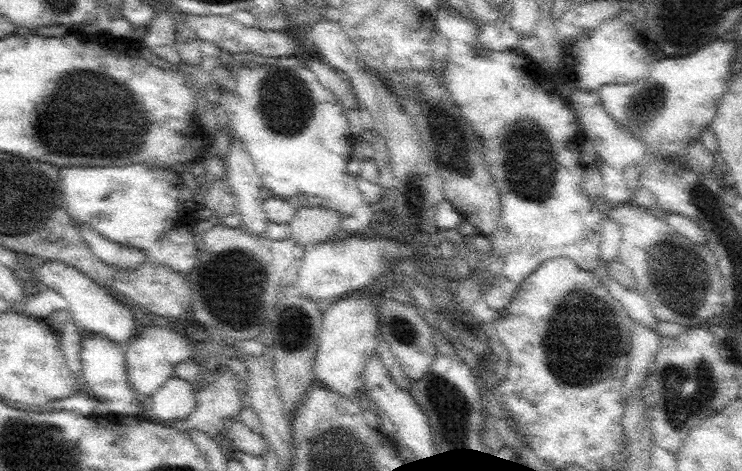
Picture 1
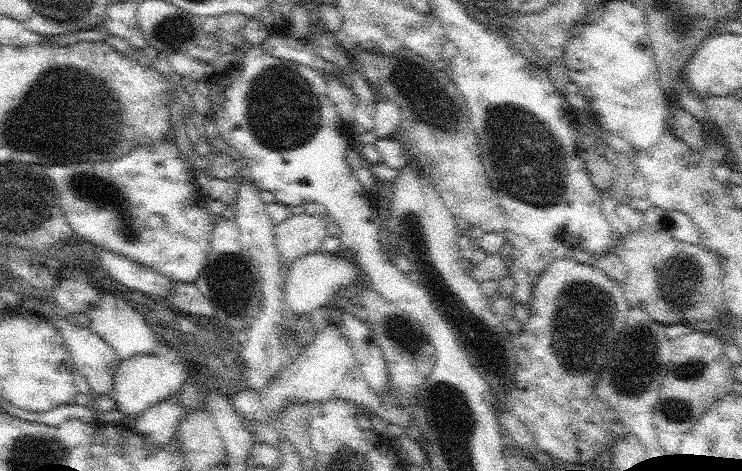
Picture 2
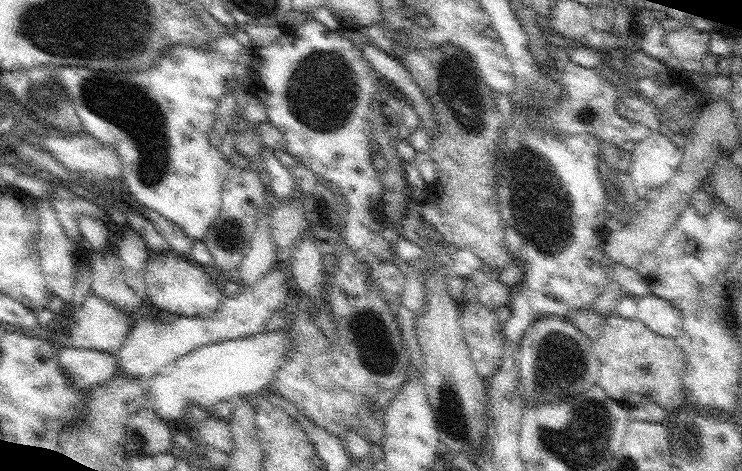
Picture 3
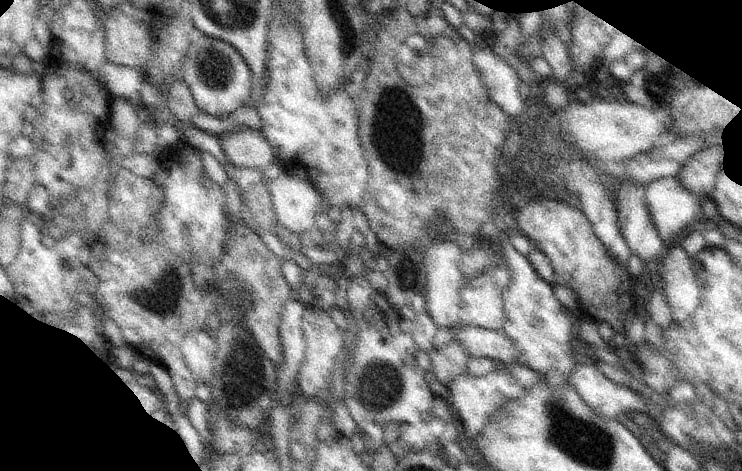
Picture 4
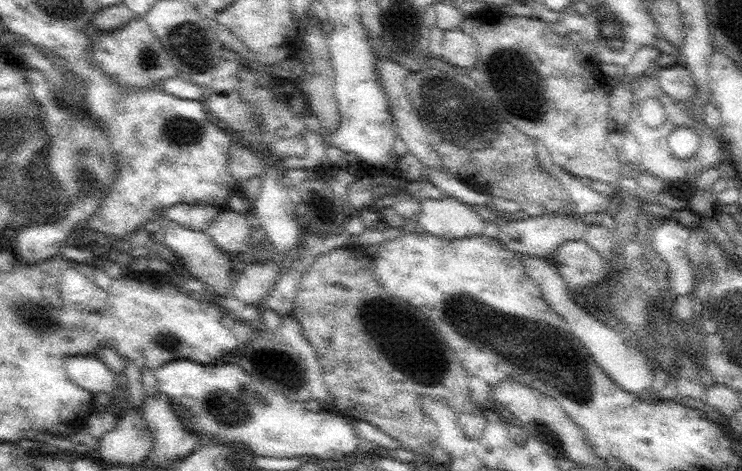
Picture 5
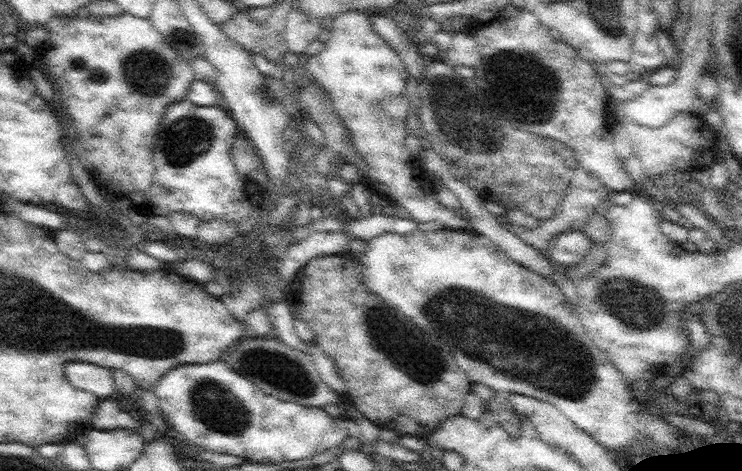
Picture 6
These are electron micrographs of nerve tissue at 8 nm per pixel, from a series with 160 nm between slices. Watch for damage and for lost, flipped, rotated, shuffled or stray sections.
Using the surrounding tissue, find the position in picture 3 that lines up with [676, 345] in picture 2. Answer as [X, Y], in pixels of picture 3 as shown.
[630, 431]

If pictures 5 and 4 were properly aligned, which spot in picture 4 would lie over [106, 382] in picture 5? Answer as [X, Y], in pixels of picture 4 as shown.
[673, 255]

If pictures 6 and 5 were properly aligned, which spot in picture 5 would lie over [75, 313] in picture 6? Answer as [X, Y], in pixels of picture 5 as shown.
[75, 313]

